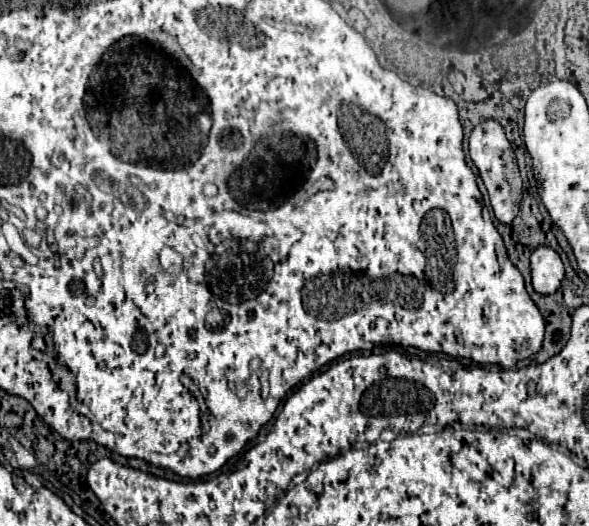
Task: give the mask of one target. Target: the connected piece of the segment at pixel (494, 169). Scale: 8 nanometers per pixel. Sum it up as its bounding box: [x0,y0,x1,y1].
[468,121,522,225]

